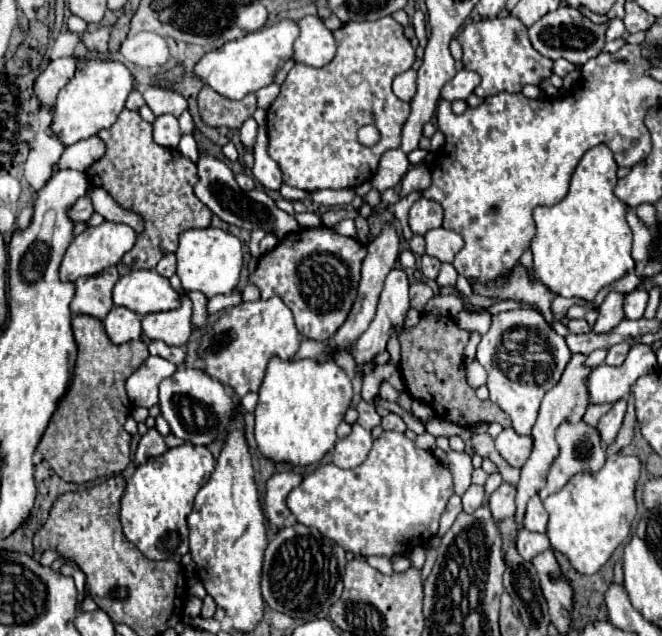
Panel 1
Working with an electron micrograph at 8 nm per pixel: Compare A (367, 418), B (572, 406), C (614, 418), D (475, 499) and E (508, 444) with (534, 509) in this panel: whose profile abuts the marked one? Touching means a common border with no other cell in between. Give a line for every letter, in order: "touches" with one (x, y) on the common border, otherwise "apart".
A: apart
B: touches (526, 509)
C: apart
D: apart
E: apart

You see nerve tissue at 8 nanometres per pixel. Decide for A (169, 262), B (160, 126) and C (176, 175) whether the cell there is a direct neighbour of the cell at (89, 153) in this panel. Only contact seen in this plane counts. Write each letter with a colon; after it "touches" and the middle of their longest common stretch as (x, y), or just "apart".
A: apart
B: apart
C: touches (104, 153)

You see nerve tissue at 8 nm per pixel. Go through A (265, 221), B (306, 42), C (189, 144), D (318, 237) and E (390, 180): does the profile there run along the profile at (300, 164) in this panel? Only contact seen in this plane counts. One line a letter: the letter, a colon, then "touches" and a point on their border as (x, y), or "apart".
A: apart
B: touches (328, 61)
C: apart
D: apart
E: touches (380, 159)

